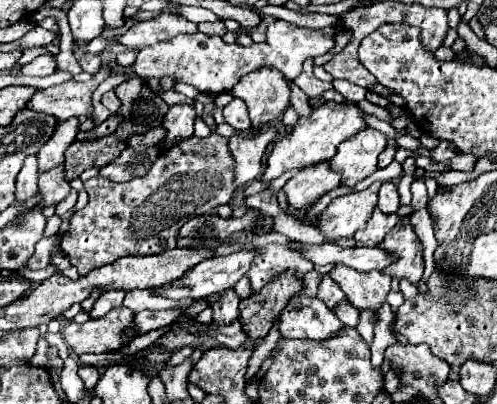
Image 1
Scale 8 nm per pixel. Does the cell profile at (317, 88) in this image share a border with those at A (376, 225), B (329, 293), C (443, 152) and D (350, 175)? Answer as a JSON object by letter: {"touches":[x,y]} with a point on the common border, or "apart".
{"A":"apart","B":"apart","C":"apart","D":"apart"}

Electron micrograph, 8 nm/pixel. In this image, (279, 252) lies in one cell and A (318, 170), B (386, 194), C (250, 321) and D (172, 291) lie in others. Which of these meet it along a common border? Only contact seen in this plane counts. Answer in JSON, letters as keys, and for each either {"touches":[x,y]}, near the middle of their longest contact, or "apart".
{"A":"apart","B":"apart","C":{"touches":[278,275]},"D":{"touches":[252,261]}}

